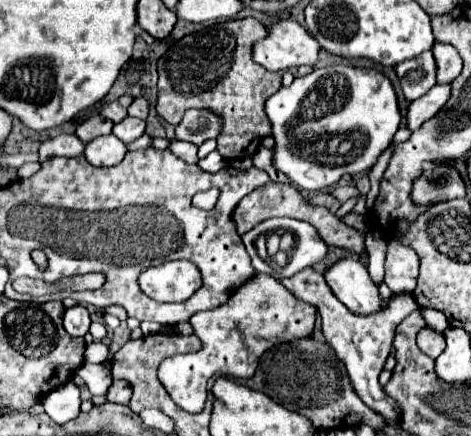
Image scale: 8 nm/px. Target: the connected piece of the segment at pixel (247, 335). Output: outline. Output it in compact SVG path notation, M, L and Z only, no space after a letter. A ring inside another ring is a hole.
M256 274L248 280L248 284L240 286L228 299L228 302L213 310L198 312L190 318L190 324L194 328L194 334L200 338L202 348L194 354L178 354L162 360L158 368L158 380L174 400L174 404L186 412L200 412L206 402L206 384L208 380L218 372L228 378L240 378L248 380L254 376L260 356L270 350L276 344L292 342L300 338L310 338L314 334L314 322L316 322L316 308L306 304L304 300L296 298L294 294L288 294L288 290L282 286L282 282L274 280L268 274Z

